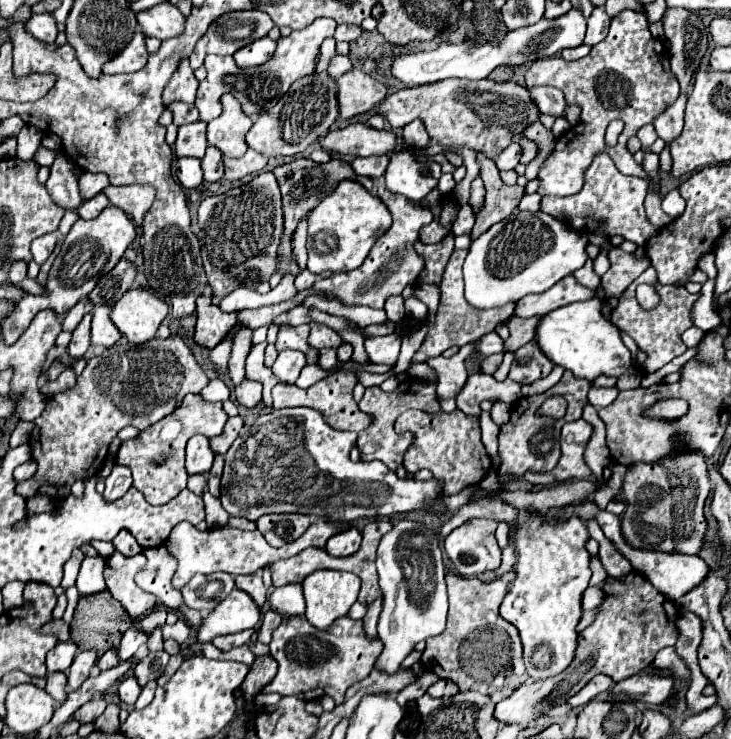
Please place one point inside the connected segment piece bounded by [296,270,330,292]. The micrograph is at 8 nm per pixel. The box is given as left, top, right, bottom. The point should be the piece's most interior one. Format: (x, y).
(306, 279)

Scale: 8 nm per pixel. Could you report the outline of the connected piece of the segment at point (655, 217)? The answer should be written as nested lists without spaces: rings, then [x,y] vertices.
[[[648,194],[644,206],[646,206],[646,216],[648,216],[650,224],[654,224],[656,228],[662,228],[672,222],[672,218],[668,214],[664,214],[664,210],[660,208],[660,194]]]

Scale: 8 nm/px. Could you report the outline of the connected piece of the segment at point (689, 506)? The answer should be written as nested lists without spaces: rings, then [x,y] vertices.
[[[690,452],[656,464],[634,464],[628,468],[622,492],[628,502],[622,514],[622,534],[632,548],[682,554],[698,554],[704,548],[708,530],[704,502],[710,494],[710,480],[702,454]]]

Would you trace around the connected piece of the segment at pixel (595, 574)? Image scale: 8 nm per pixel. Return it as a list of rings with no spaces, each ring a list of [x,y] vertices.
[[[592,556],[592,560],[590,560],[590,568],[592,568],[590,586],[600,586],[600,584],[608,578],[608,572],[606,572],[606,568],[602,566],[602,562],[600,562],[598,556]]]

